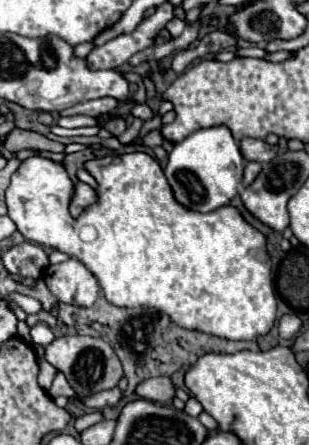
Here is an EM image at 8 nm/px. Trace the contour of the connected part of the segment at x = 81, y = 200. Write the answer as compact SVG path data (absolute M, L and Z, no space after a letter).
M76 183L74 195L72 195L72 201L70 201L70 215L78 217L94 201L96 201L94 189L90 185L86 185L86 183Z

